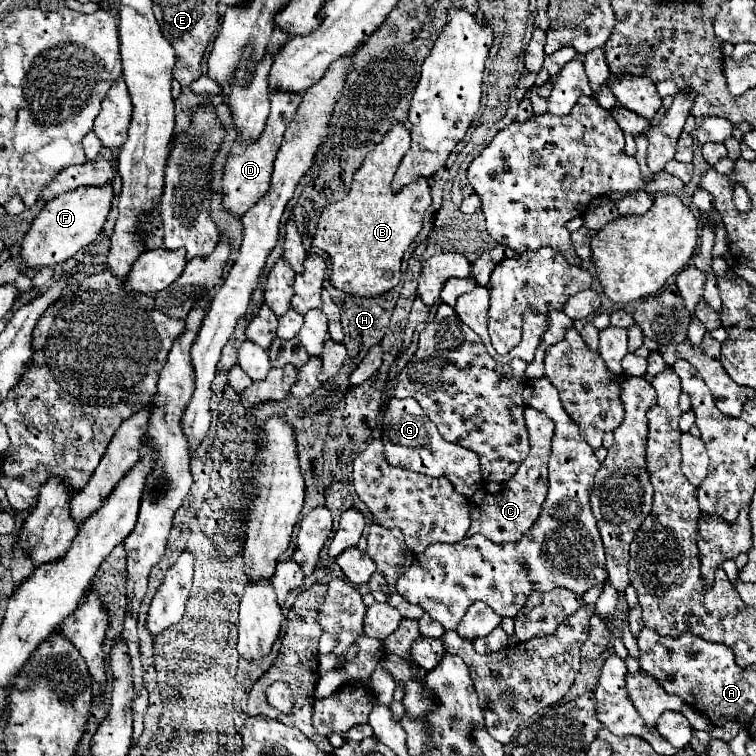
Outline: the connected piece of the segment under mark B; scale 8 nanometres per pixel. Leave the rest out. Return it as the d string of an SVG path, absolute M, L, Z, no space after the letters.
M405 125L395 127L367 155L353 177L351 191L341 203L329 205L317 223L313 245L323 249L331 259L331 285L355 297L375 297L391 291L401 277L401 259L405 249L421 231L423 213L431 205L427 179L409 183L399 193L391 191L391 179L401 159L409 151L411 139Z

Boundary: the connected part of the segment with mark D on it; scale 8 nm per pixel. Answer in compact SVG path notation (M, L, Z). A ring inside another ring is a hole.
M275 91L271 95L271 113L267 117L263 135L249 145L239 145L237 153L229 153L227 165L225 165L225 175L223 175L223 205L233 215L241 217L249 207L253 207L257 203L259 197L263 197L267 193L267 187L271 183L275 155L281 147L281 139L287 129L287 123L291 123L291 115L295 115L299 103L301 103L301 95L295 95L289 91Z

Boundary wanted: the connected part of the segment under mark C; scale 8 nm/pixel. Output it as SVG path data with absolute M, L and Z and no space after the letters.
M525 409L527 431L531 439L531 451L527 459L519 465L517 473L507 483L487 483L469 499L471 511L471 527L467 537L481 533L495 543L517 541L521 535L537 521L541 505L547 497L547 459L551 453L551 437L553 437L553 421L547 415L541 415L537 409Z

